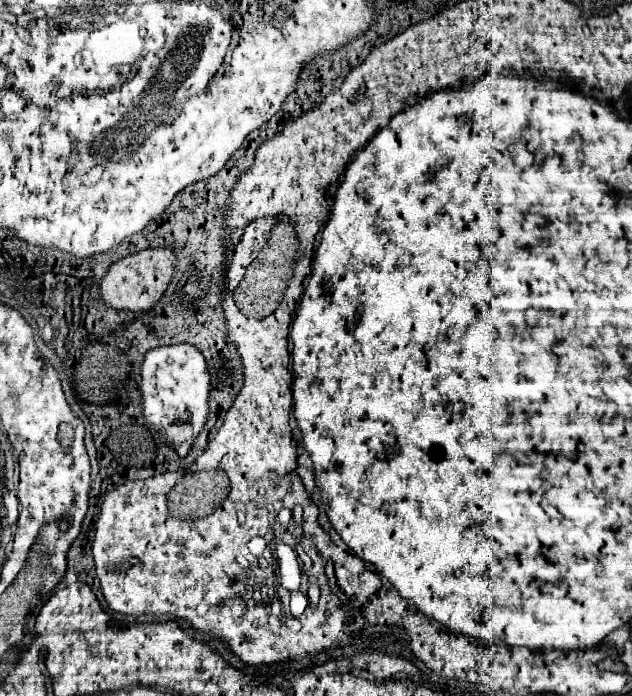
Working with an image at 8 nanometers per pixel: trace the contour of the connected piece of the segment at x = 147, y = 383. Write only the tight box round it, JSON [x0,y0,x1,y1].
[142,343,210,435]

